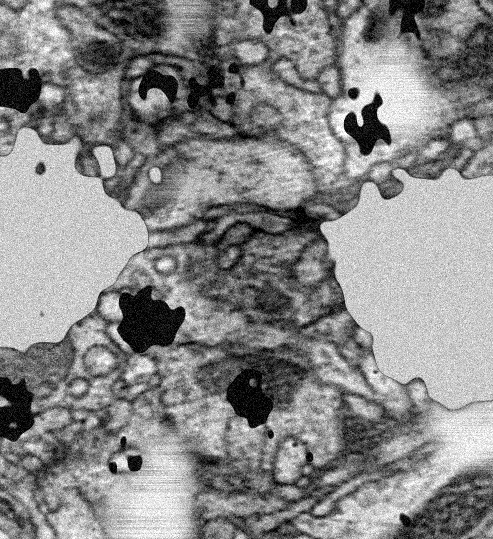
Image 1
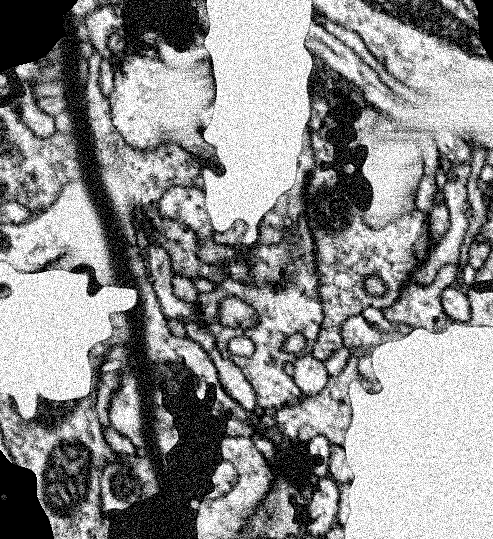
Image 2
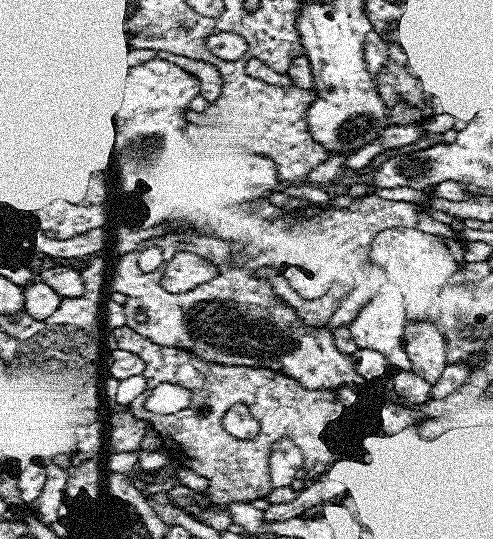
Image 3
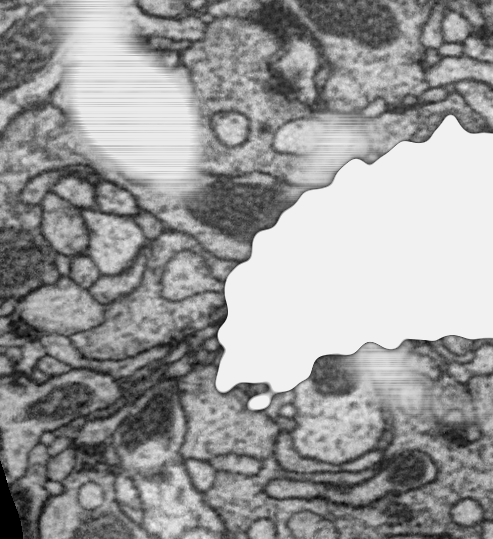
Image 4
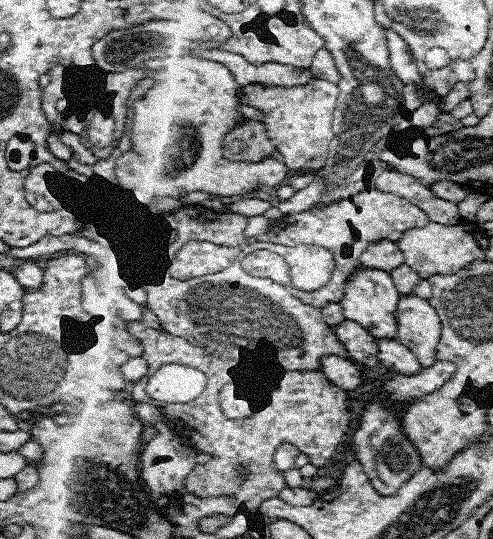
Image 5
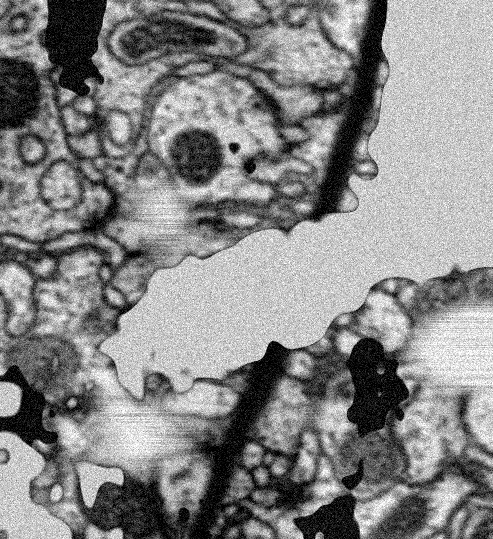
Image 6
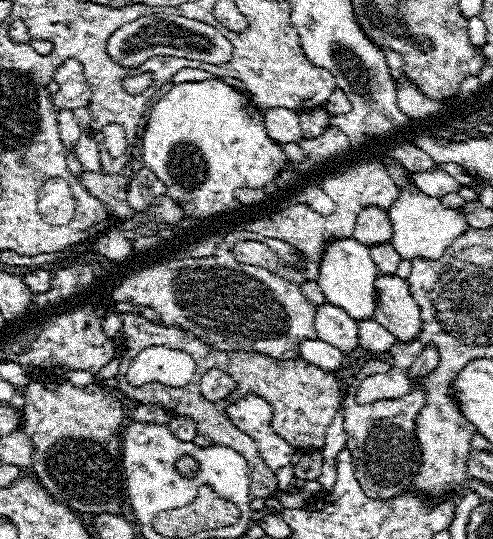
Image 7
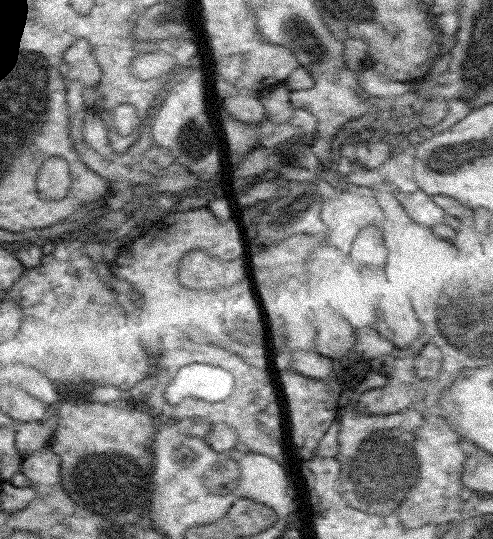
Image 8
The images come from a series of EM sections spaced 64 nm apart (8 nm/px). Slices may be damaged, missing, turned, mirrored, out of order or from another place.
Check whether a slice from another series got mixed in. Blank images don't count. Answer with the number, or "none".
none

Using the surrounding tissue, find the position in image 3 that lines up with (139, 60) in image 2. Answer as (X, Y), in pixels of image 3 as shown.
(447, 268)

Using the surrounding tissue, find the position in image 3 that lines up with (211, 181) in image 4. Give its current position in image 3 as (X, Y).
(271, 366)

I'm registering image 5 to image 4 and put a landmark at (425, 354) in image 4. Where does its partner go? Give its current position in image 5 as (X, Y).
(81, 167)

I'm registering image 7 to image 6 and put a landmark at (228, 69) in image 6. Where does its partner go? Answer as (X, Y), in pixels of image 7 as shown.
(215, 77)

